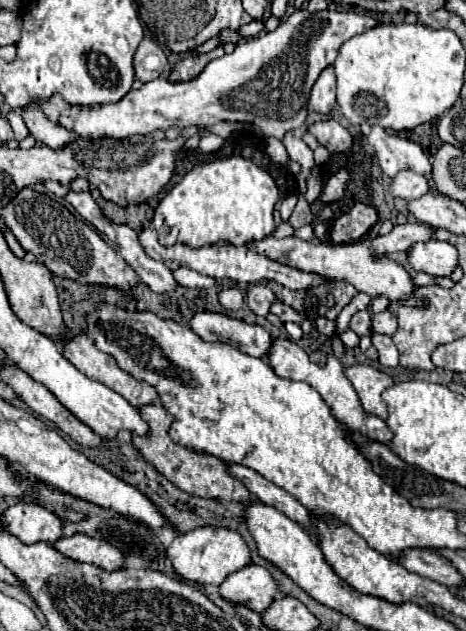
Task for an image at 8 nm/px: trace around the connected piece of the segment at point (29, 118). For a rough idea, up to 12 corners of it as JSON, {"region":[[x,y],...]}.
{"region":[[38,107],[22,109],[36,141],[58,149],[74,139]]}

